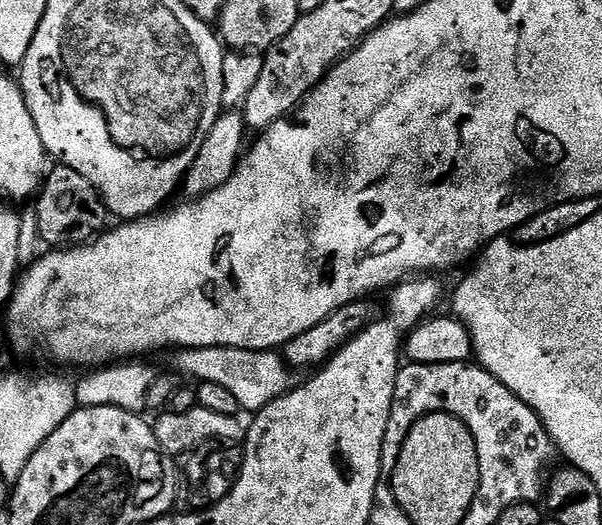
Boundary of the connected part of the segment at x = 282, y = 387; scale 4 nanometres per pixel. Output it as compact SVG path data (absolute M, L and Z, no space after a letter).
M185 348L177 351L175 356L177 373L185 372L193 376L193 381L215 382L224 387L229 394L234 394L234 398L238 398L241 409L248 414L261 412L267 404L282 398L294 387L293 369L276 350L259 352L241 348Z

